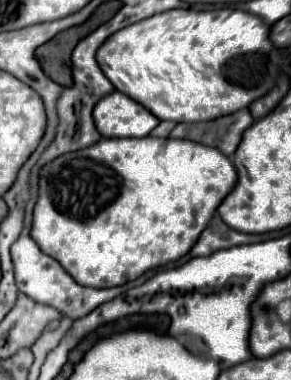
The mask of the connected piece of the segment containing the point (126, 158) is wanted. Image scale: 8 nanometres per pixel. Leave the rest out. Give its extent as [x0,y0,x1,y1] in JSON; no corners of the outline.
[30,135,236,285]

